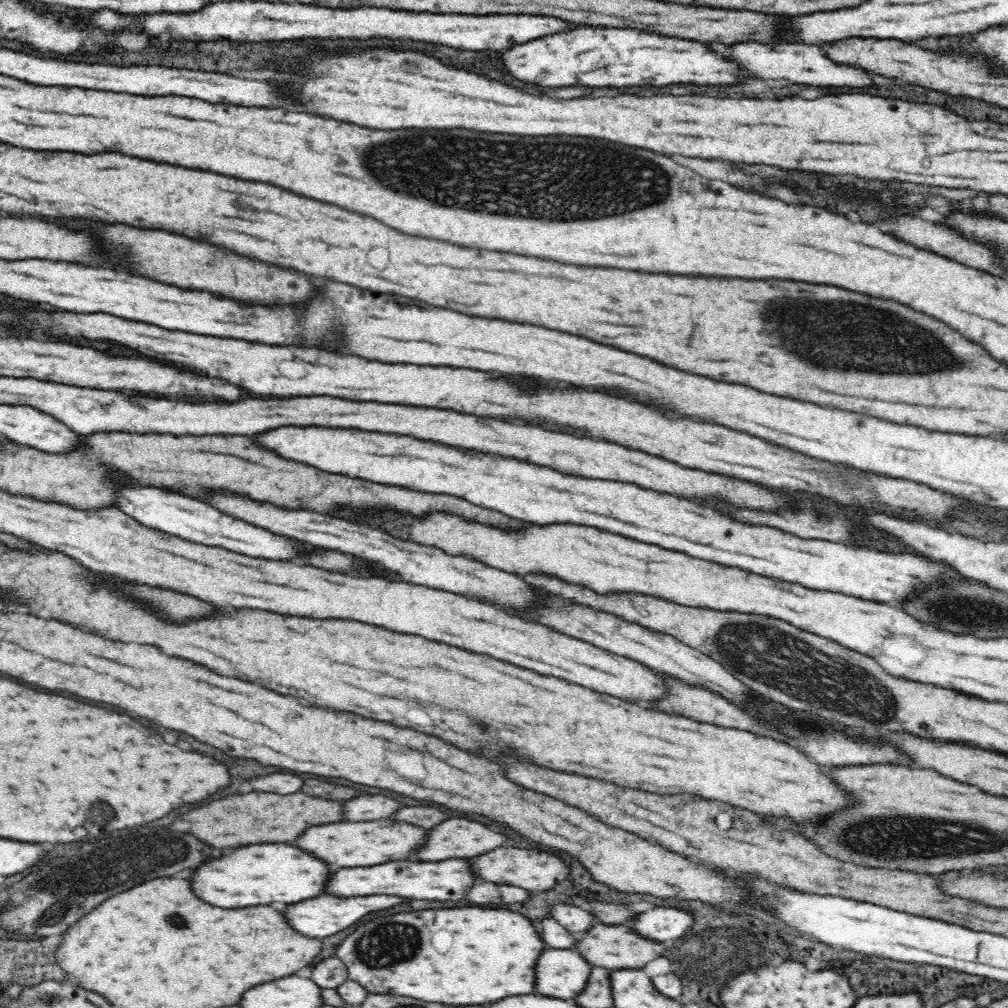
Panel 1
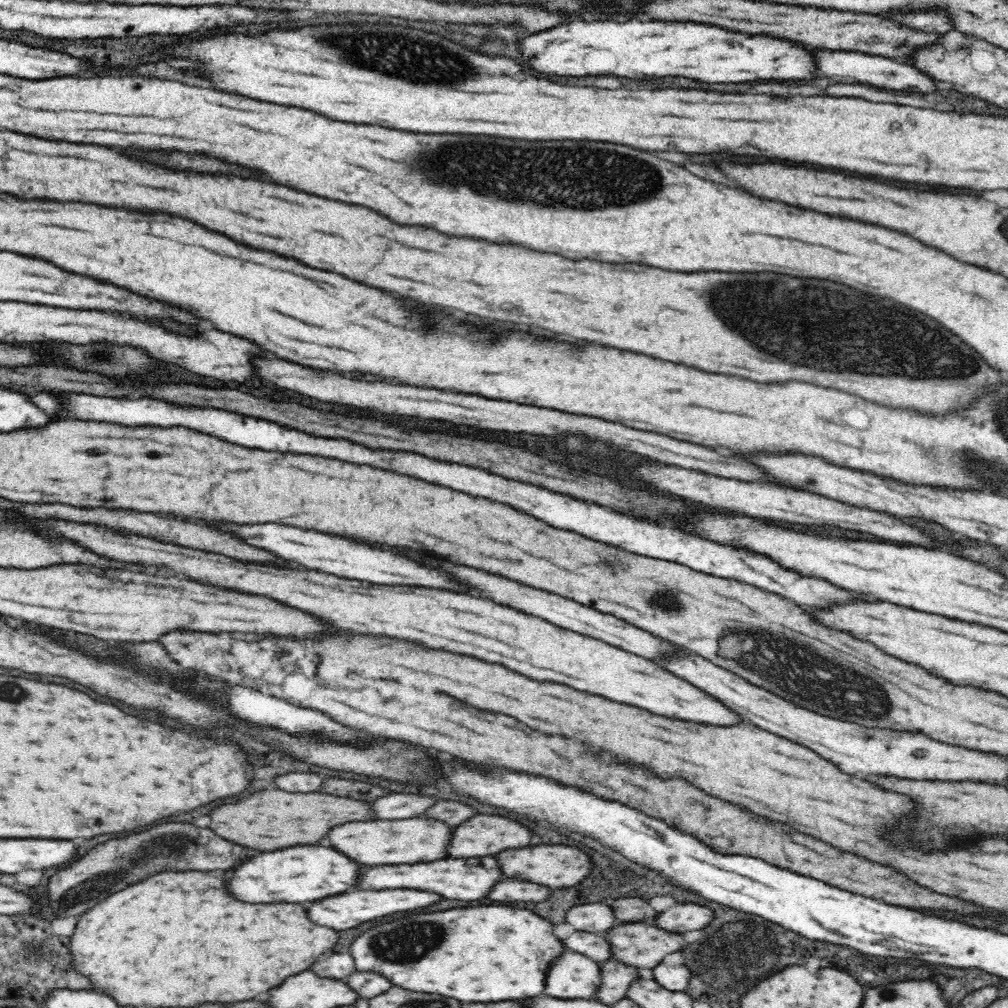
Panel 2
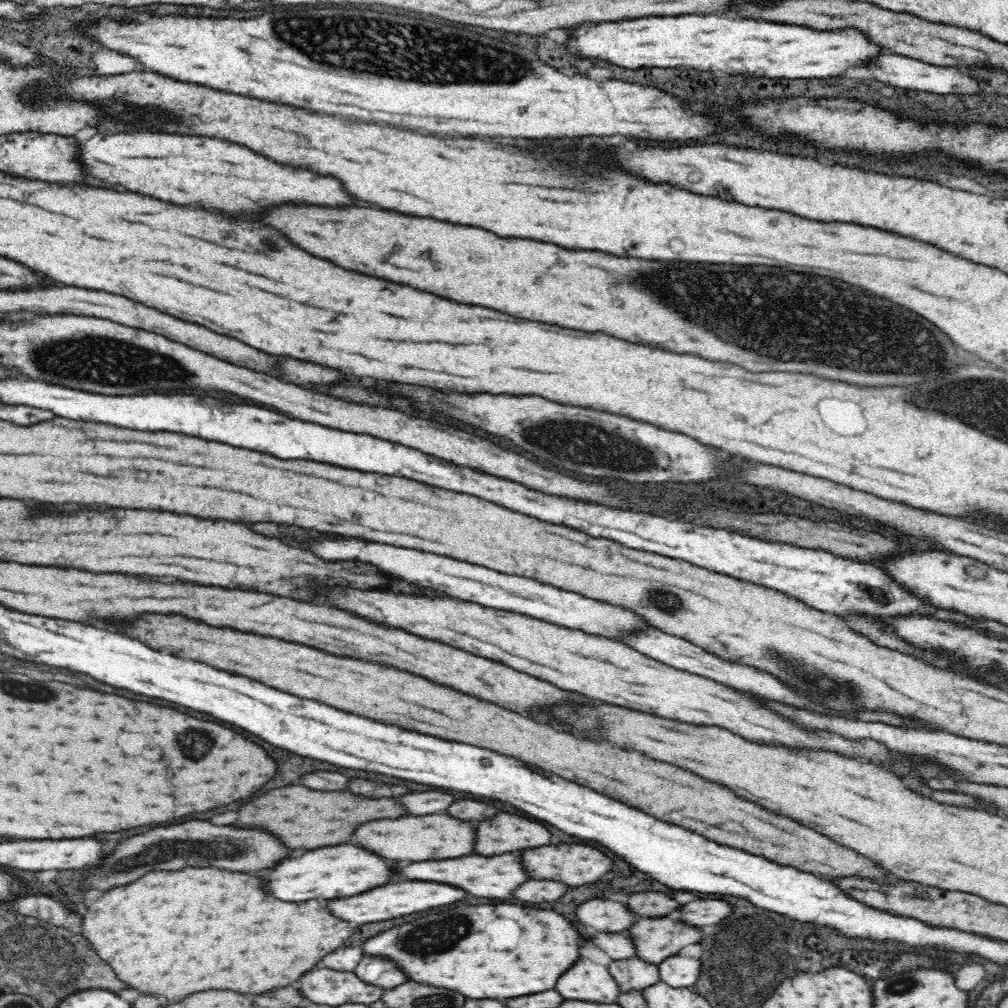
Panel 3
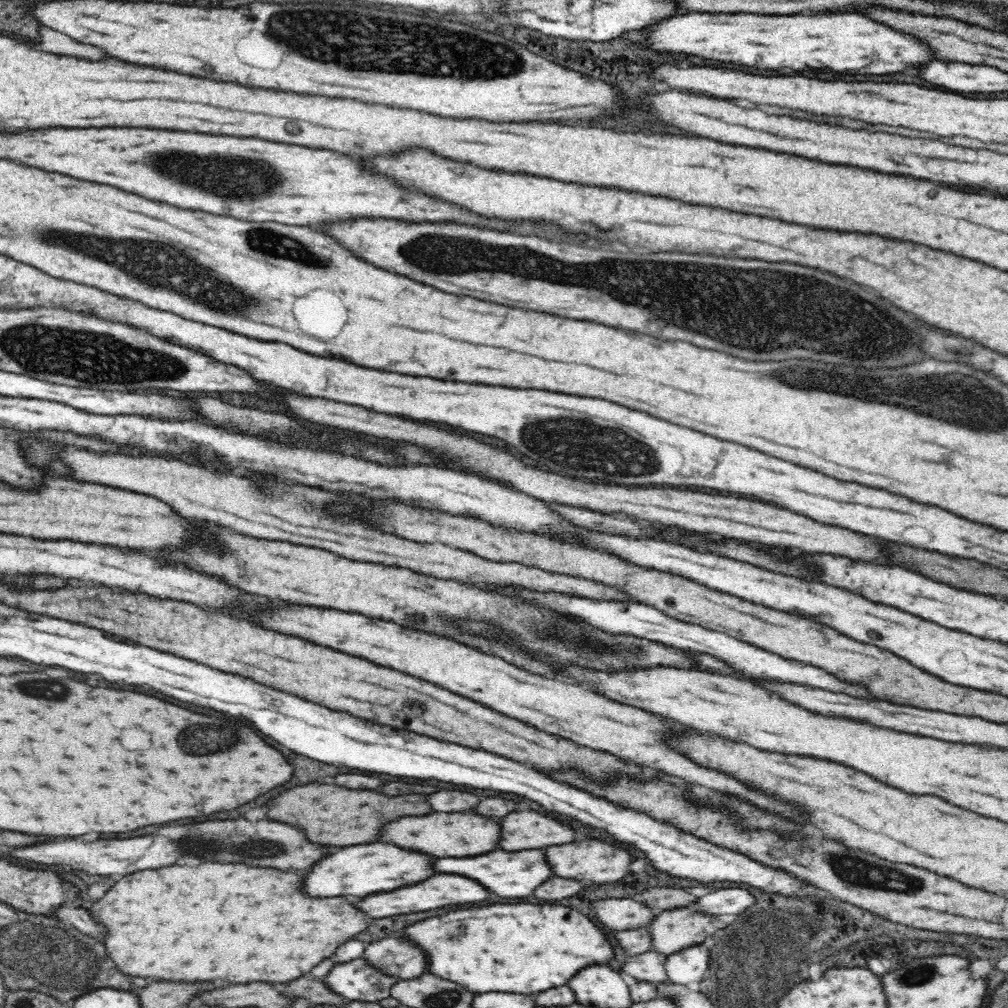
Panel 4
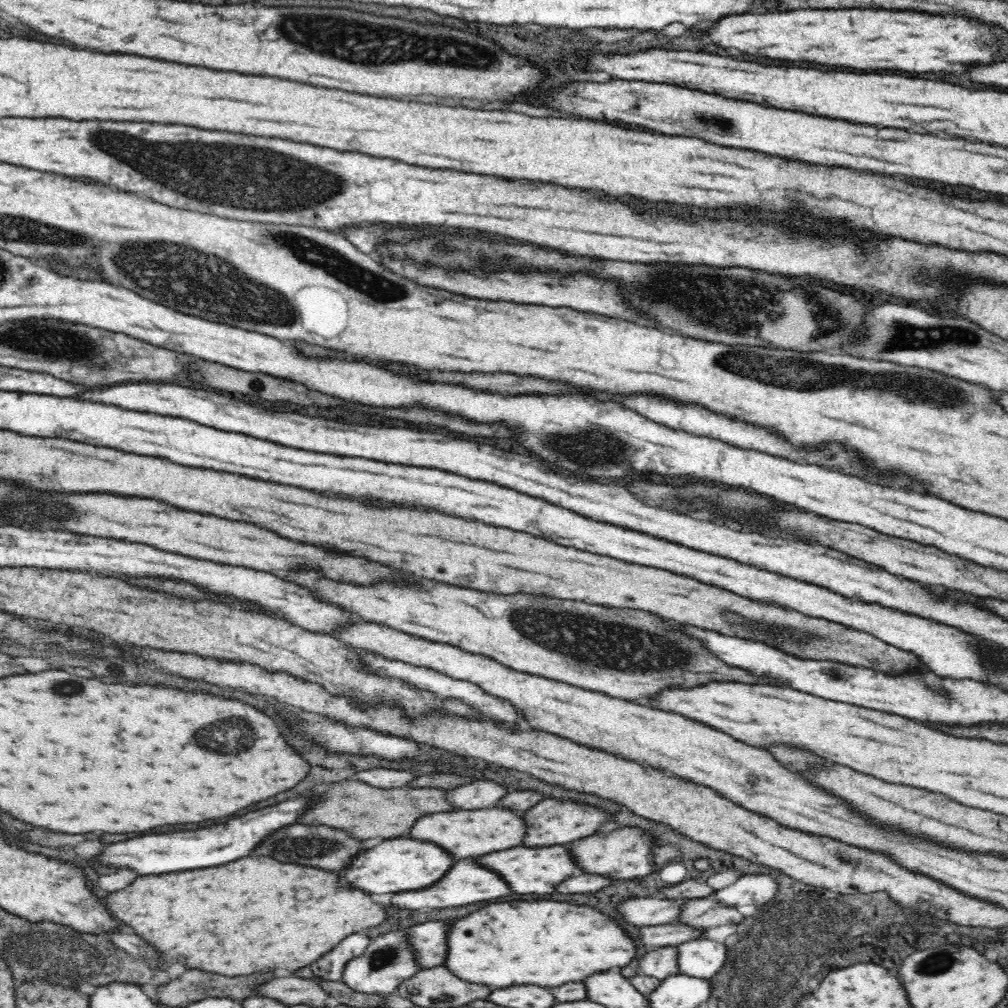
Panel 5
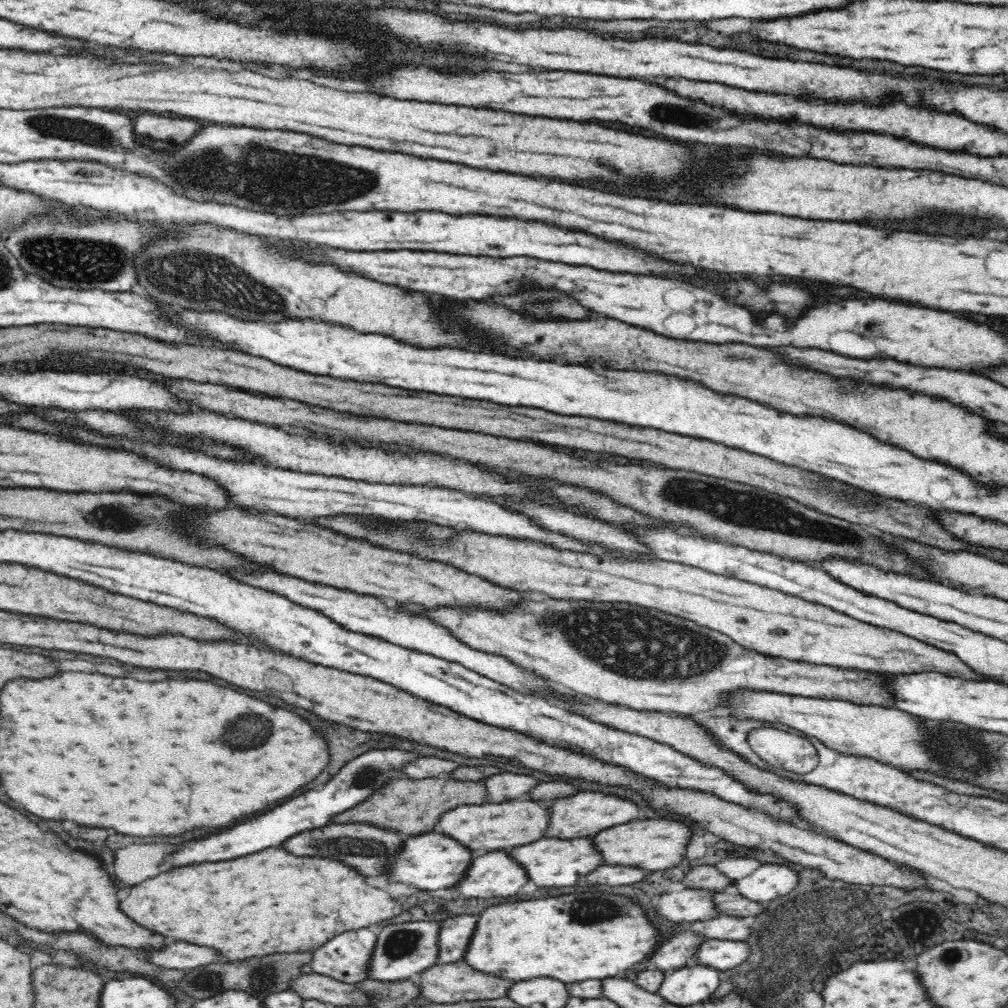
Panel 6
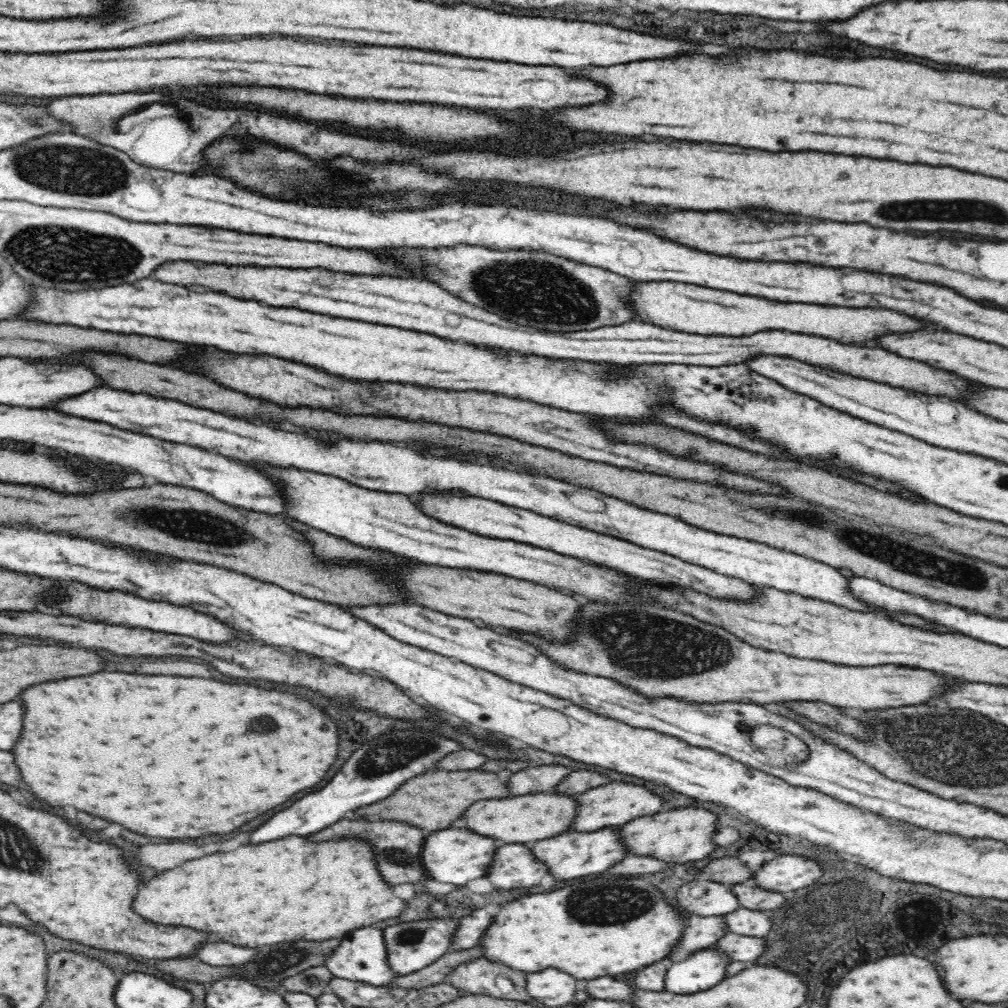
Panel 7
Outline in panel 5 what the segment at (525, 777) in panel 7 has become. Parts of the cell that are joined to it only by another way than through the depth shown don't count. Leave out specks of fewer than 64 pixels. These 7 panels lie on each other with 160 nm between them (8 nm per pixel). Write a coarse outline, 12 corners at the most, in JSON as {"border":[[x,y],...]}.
{"border":[[480,782],[450,790],[458,810],[496,806],[506,786]]}

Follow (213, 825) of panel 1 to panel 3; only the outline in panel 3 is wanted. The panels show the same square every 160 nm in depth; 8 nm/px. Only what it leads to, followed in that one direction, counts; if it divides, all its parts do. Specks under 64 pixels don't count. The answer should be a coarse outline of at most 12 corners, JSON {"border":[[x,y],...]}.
{"border":[[266,792],[234,826],[264,828],[288,848],[348,842],[358,824],[400,818],[392,798]]}

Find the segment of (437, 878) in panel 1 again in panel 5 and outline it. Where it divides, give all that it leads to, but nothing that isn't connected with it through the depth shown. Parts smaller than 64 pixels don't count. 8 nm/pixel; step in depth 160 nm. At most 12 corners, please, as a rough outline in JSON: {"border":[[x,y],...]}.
{"border":[[516,846],[476,864],[518,894],[550,894],[578,872],[564,846]]}

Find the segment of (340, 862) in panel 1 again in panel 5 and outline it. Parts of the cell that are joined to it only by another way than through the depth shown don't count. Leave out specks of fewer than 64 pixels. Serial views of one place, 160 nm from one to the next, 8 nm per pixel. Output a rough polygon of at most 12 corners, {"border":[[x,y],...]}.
{"border":[[502,808],[428,814],[410,838],[458,858],[520,846],[524,820]]}

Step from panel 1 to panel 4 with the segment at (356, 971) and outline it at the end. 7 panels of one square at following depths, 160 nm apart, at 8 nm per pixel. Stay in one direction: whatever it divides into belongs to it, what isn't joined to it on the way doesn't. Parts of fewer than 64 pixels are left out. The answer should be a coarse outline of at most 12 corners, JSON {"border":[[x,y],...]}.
{"border":[[494,904],[397,932],[470,992],[534,994],[608,962],[568,906]]}

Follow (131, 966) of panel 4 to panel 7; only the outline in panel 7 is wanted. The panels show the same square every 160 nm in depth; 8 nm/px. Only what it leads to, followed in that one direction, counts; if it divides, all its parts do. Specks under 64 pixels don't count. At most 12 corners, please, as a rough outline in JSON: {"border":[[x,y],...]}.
{"border":[[296,836],[146,882],[134,912],[244,948],[400,916],[366,842]]}

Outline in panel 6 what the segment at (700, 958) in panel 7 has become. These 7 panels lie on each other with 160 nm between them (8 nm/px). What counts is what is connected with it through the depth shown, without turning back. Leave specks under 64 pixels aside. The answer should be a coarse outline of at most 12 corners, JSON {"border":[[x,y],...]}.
{"border":[[688,964],[666,972],[657,992],[687,1007],[708,1000],[720,971]]}

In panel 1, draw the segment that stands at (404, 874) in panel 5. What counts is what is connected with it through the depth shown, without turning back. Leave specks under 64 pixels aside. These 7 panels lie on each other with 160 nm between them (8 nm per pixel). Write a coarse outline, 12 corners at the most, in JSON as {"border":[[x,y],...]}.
{"border":[[288,844],[234,848],[192,874],[220,908],[322,894],[326,862]]}

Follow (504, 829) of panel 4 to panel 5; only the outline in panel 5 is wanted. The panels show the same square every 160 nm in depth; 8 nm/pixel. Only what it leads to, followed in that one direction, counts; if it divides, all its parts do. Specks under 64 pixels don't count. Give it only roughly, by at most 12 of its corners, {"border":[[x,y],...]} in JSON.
{"border":[[542,800],[524,814],[524,846],[586,838],[608,814]]}

